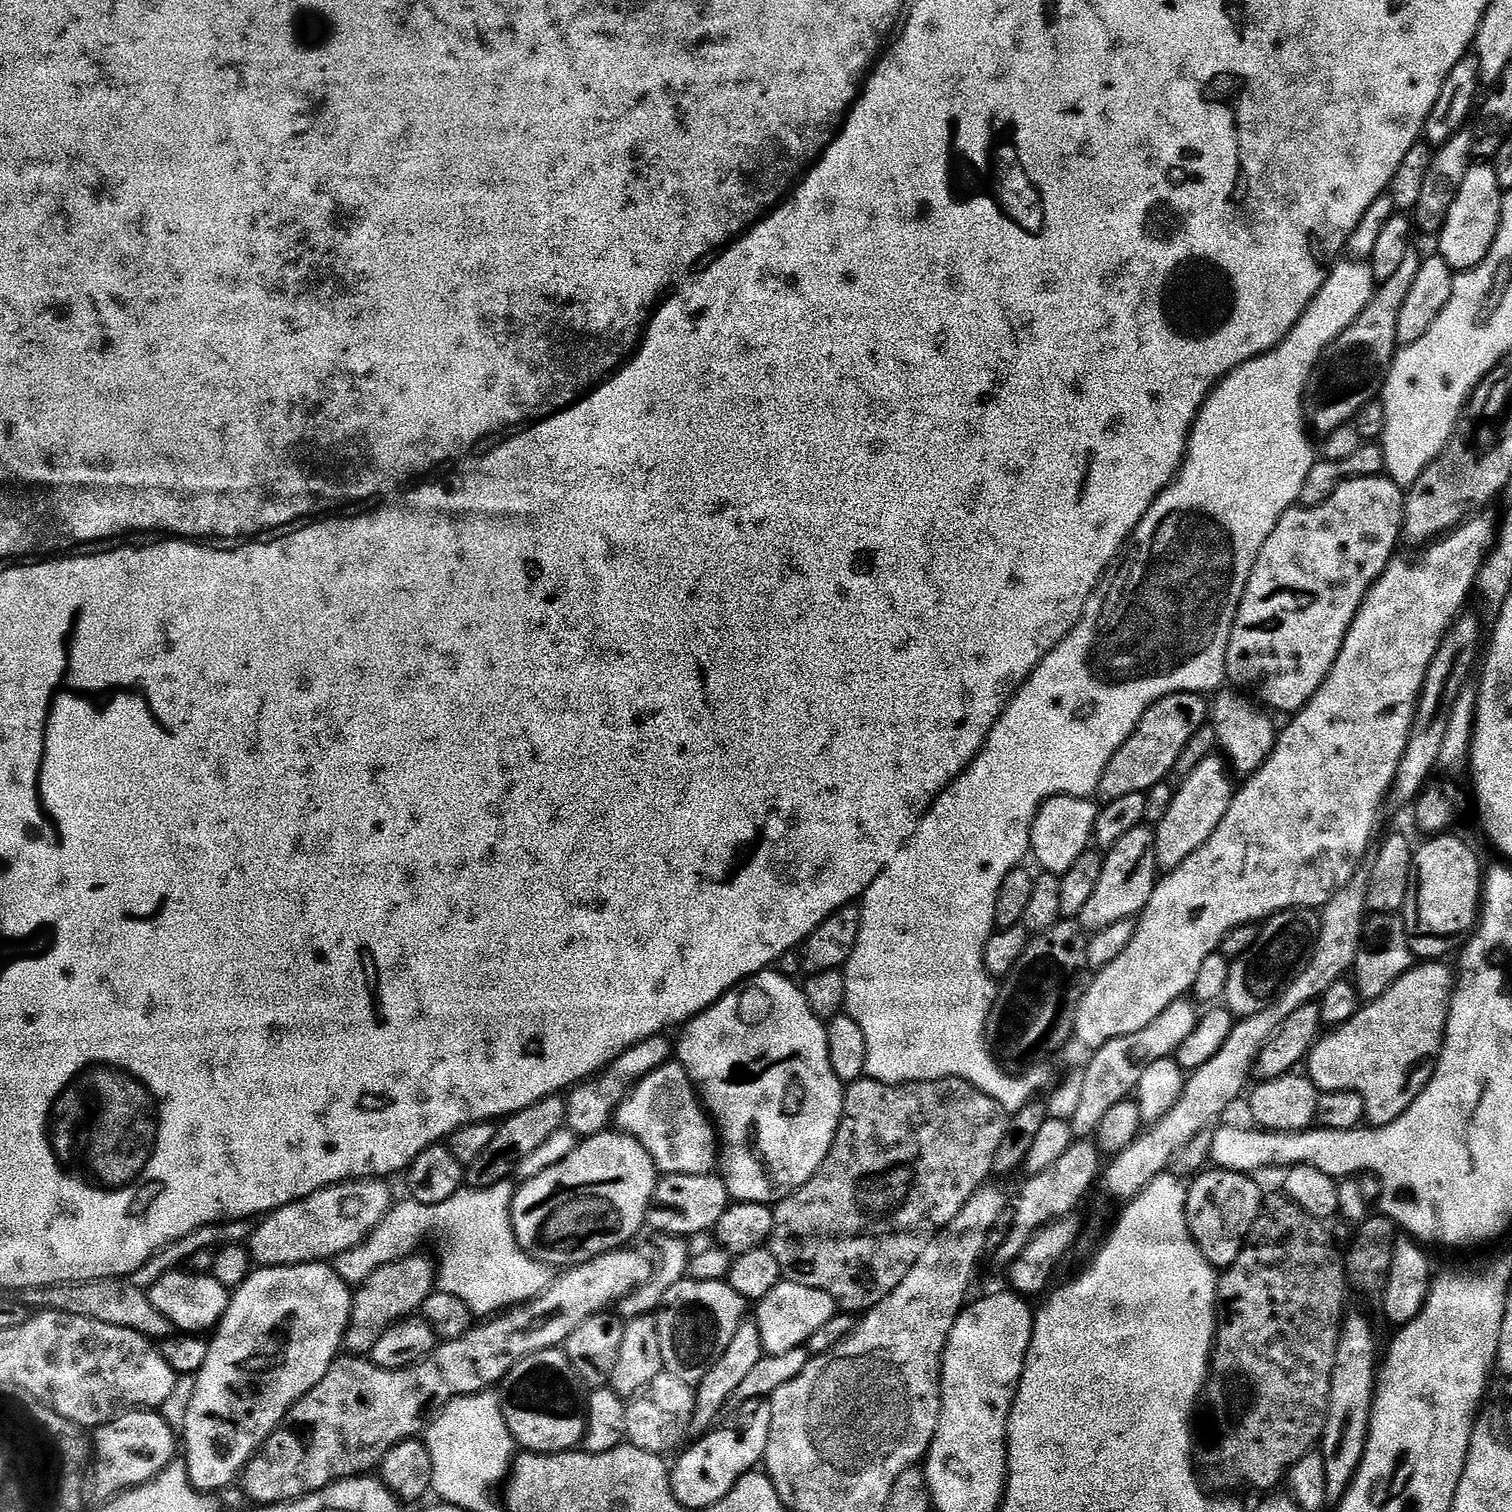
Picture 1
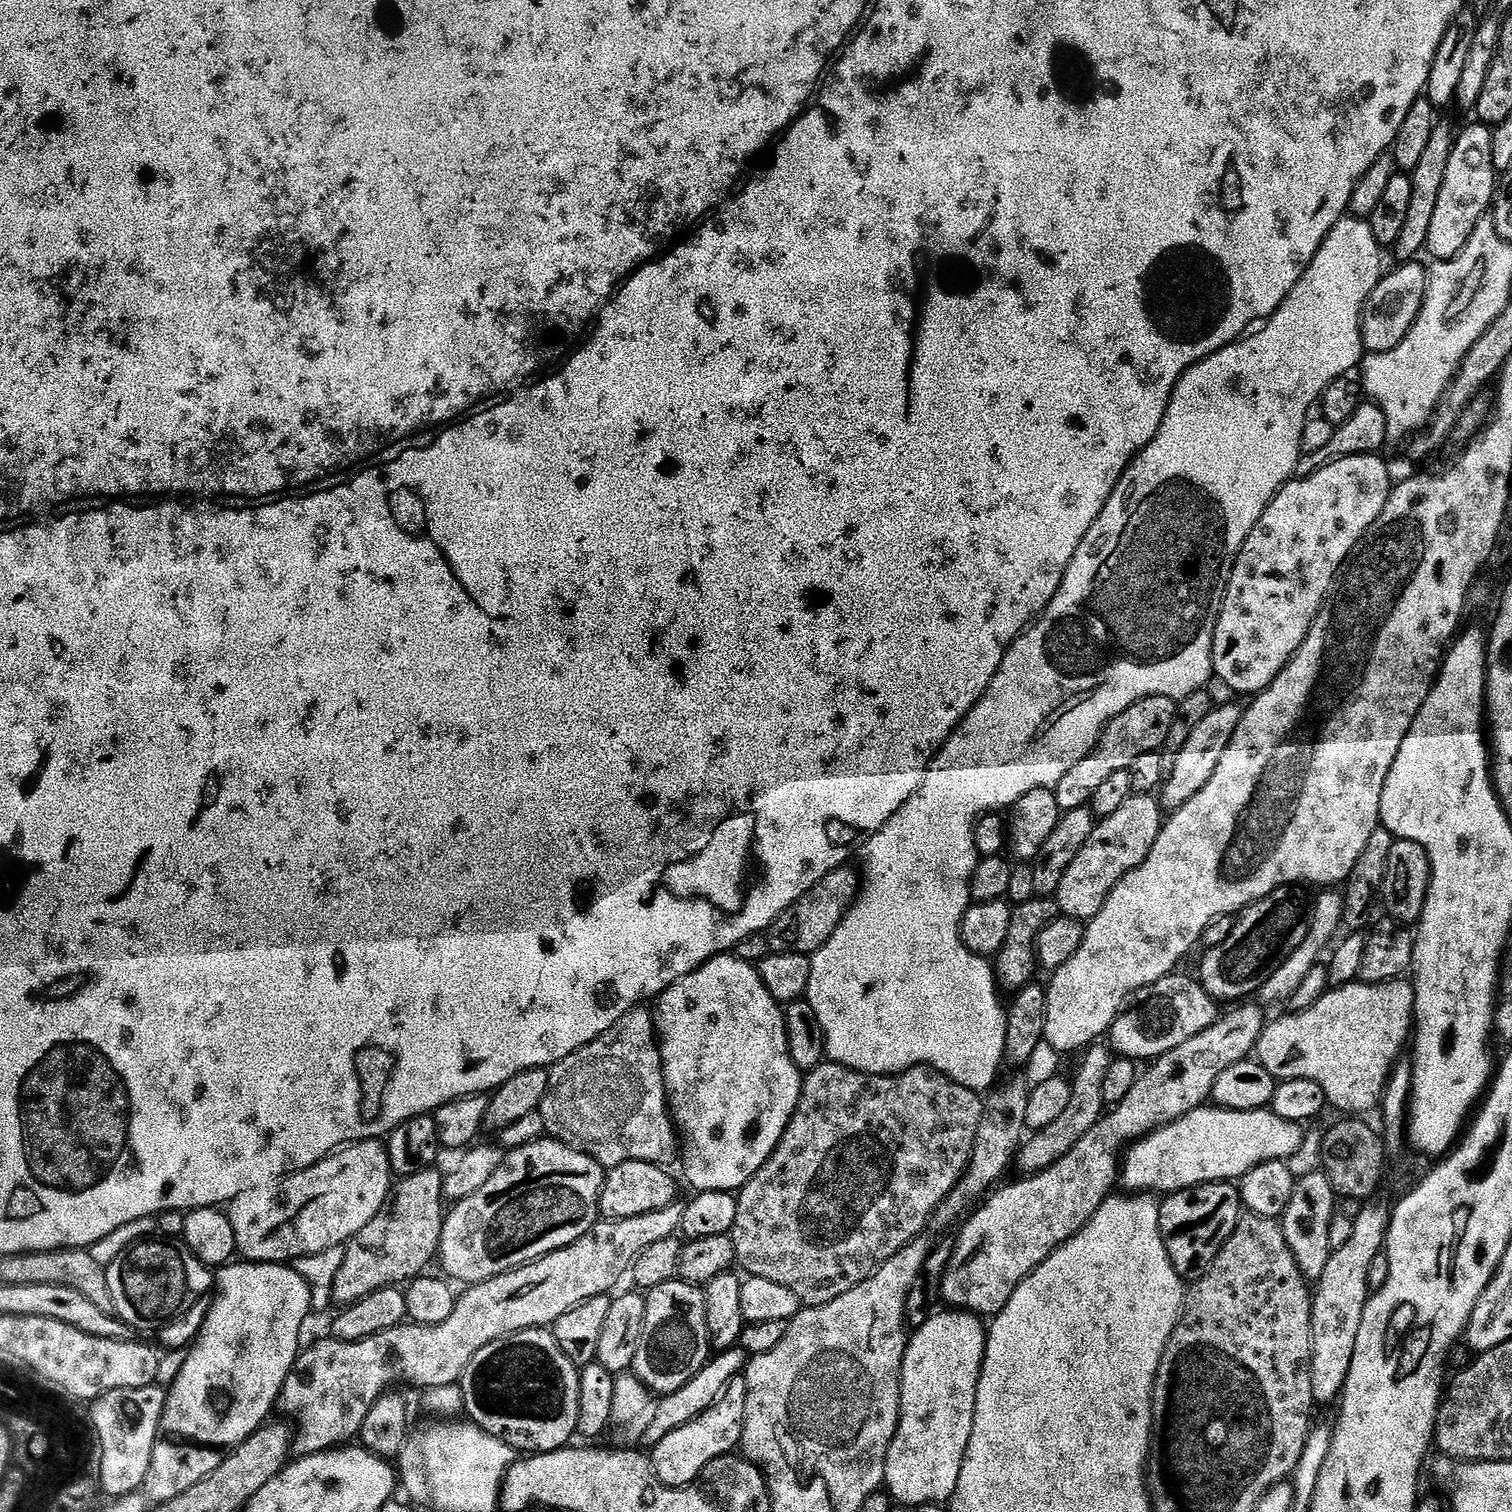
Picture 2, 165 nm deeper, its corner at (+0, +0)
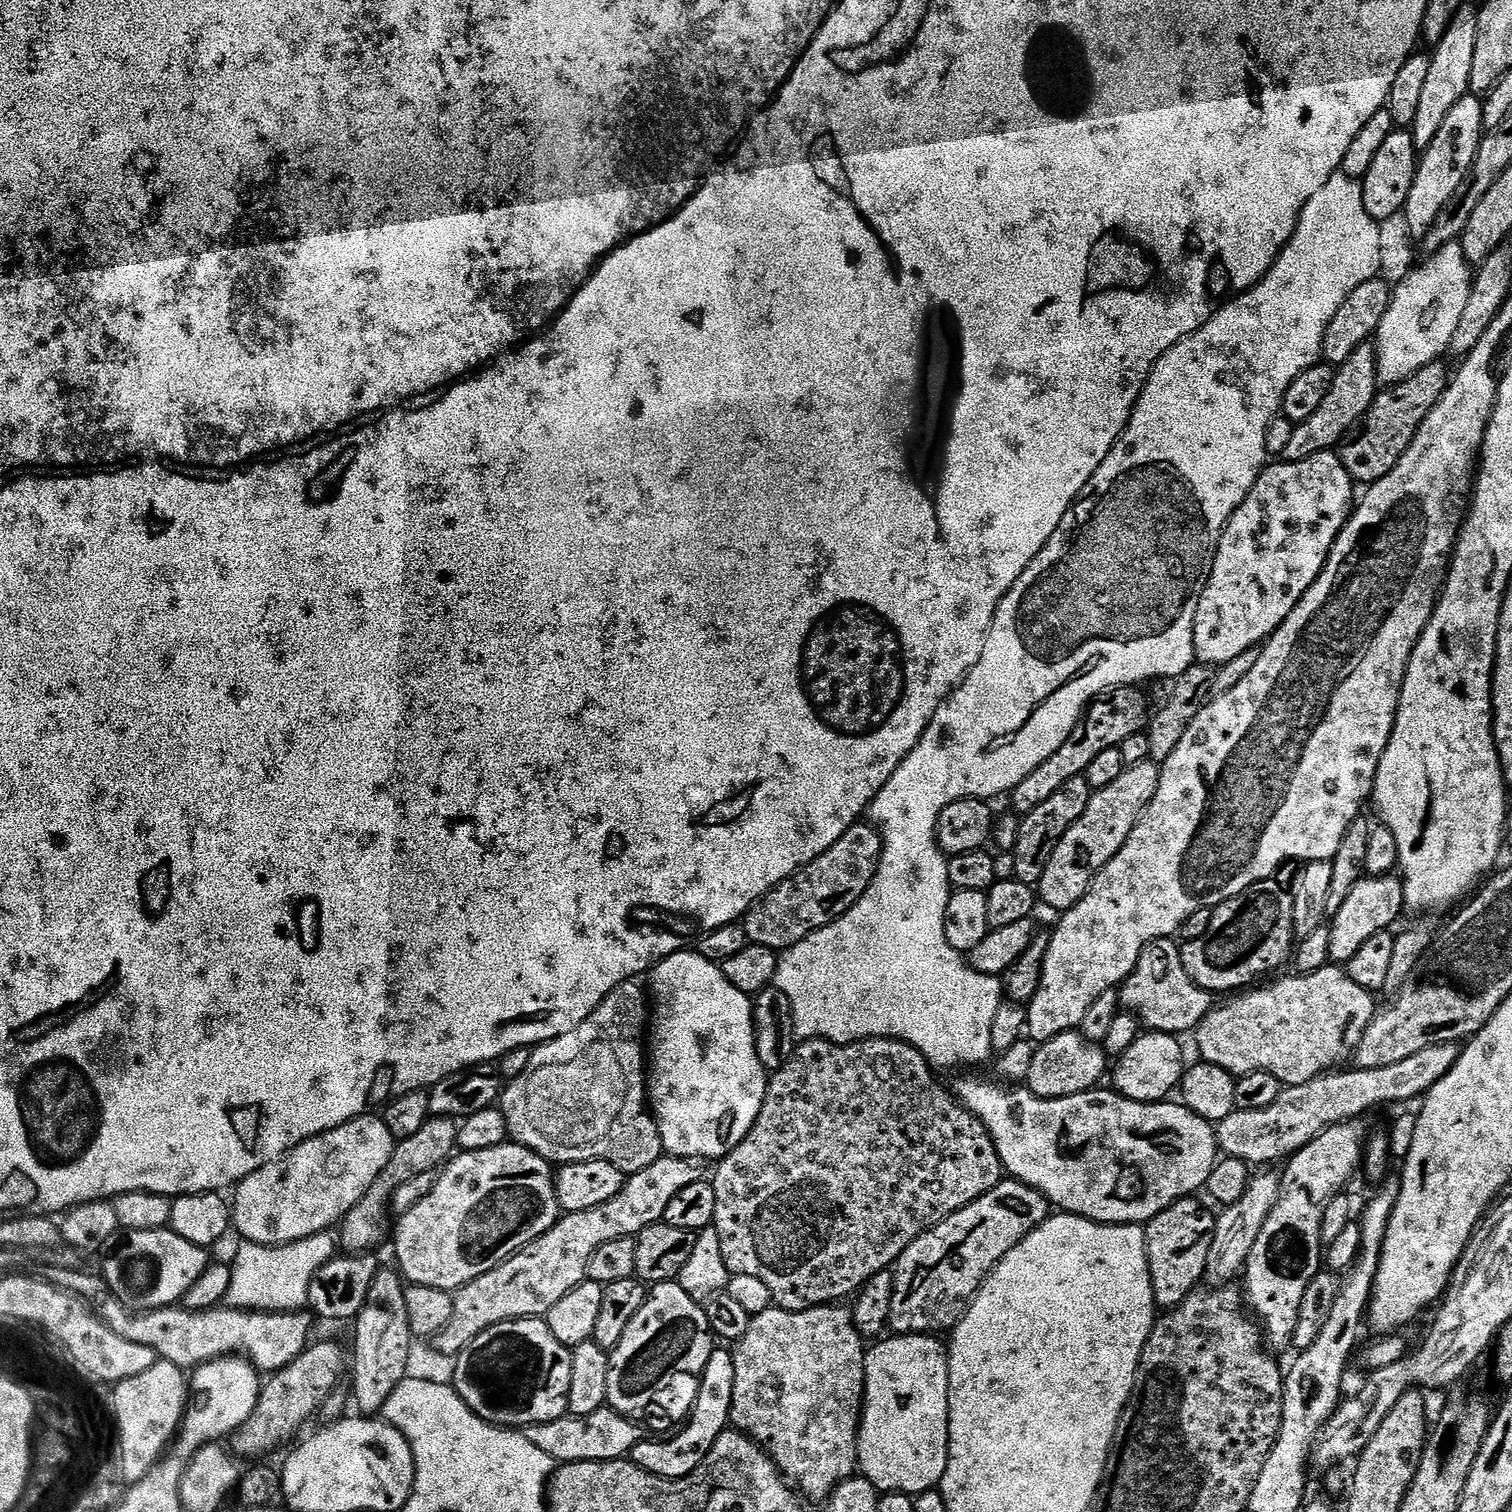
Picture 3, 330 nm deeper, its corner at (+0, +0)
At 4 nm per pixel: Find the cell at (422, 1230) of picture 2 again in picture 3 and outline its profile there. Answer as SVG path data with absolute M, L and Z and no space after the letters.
M432 1116L424 1123L422 1130L418 1130L418 1134L412 1134L410 1138L395 1145L393 1156L374 1182L374 1186L370 1186L362 1202L358 1202L354 1210L345 1214L338 1225L338 1244L345 1253L364 1254L372 1250L388 1224L388 1208L390 1212L390 1205L398 1186L410 1182L410 1178L418 1178L418 1174L435 1173L437 1169L447 1164L457 1151L460 1127L453 1117Z

